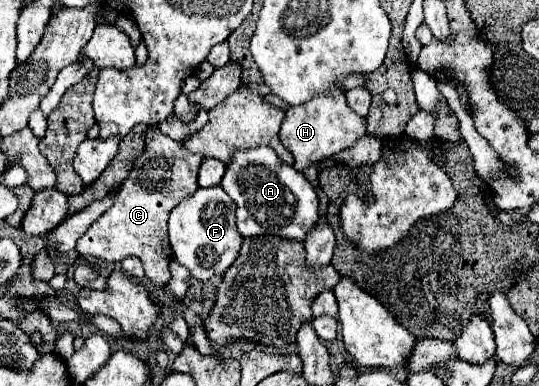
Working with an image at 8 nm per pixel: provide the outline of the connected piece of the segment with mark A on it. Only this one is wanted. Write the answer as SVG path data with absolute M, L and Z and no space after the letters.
M260 146L260 148L236 148L236 152L232 154L232 162L226 164L226 174L222 178L222 188L226 190L226 194L236 202L238 210L236 210L236 224L238 224L238 232L242 234L242 238L250 238L250 236L262 236L262 234L272 234L272 236L282 236L282 238L294 238L294 240L304 240L306 234L316 226L318 222L318 198L316 192L312 188L312 184L306 180L306 176L298 170L294 170L294 166L284 164L276 152L268 146Z

